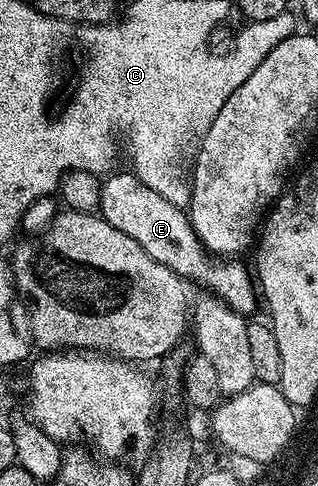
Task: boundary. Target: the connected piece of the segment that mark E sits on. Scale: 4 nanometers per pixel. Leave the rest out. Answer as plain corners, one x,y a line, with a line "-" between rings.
109,173
100,187
100,217
118,228
118,232
126,232
130,240
138,240
138,244
158,260
158,264
166,264
166,268
173,270
180,279
208,286
207,293
211,297
222,299
234,312
252,316
256,302
258,306
258,286
253,271
249,267
247,270
240,260
209,254
194,232
192,219
181,207
170,204
166,196
158,196
154,188
146,188
135,174
116,173

